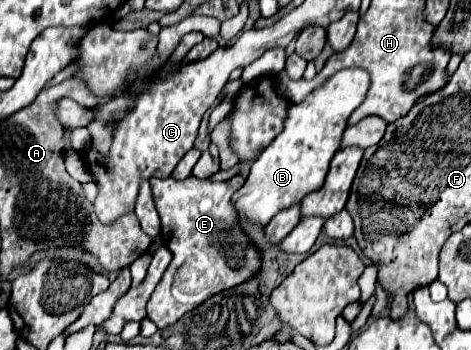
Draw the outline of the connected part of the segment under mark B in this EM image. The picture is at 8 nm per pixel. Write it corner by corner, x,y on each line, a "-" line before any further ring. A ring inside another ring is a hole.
347,68
331,76
307,100
295,104
287,114
283,132
257,156
245,184
233,194
231,202
237,216
247,218
257,226
265,226
277,212
287,210
303,200
313,190
323,186
333,154
339,150
341,134
349,114
363,102
369,88
367,72

